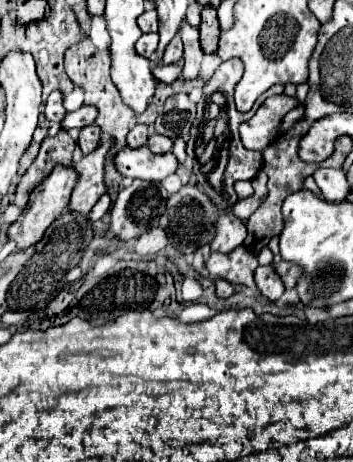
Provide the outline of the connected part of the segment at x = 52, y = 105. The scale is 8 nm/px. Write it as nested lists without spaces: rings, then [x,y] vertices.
[[[53,91],[47,101],[45,101],[45,107],[43,107],[43,115],[49,119],[49,121],[55,121],[55,123],[61,123],[63,117],[65,117],[65,109],[63,109],[63,95],[59,91]]]

